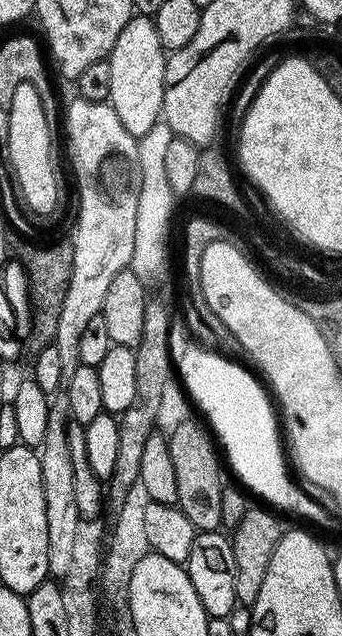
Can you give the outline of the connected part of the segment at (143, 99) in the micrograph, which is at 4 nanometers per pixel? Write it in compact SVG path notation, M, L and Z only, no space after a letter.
M136 17L124 29L124 33L120 33L120 41L116 41L116 49L110 54L108 60L108 68L110 67L110 96L108 102L113 107L114 112L120 117L120 121L124 121L124 129L128 129L128 133L132 133L132 137L139 141L145 140L145 135L150 135L157 129L158 123L160 127L160 120L163 118L162 106L164 105L164 93L166 92L166 61L168 53L161 47L160 36L157 32L157 25L155 20L150 17Z

